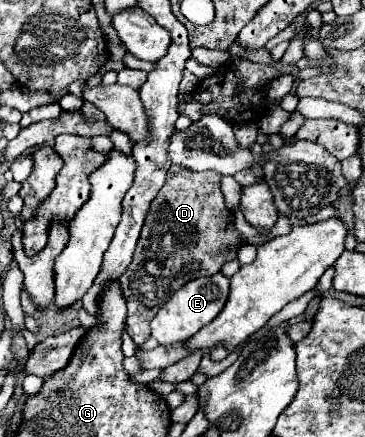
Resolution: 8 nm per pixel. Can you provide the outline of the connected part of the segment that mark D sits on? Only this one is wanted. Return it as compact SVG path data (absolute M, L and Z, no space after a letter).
M173 164L169 168L169 176L163 184L163 188L157 192L157 196L151 202L149 214L145 218L145 224L141 228L141 236L133 254L133 260L129 268L119 278L121 290L127 302L127 334L133 338L137 346L143 346L145 340L151 336L149 322L157 314L157 310L173 296L177 288L181 288L185 282L217 274L223 266L223 262L237 258L237 250L243 244L241 234L235 228L233 212L227 210L223 202L223 192L219 188L221 174L219 172L193 172L183 166Z

